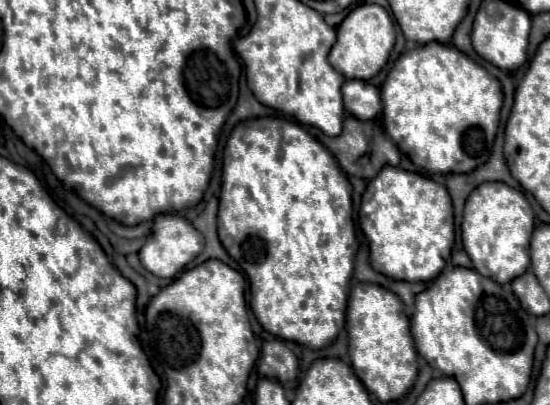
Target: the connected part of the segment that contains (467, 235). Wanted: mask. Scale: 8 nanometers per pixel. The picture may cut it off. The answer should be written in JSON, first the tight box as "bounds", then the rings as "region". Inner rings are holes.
{"bounds":[462,182,534,284],"region":[[[502,182],[480,184],[466,200],[462,220],[462,242],[474,268],[498,284],[512,282],[530,266],[530,236],[534,232],[534,214],[522,192]]]}

